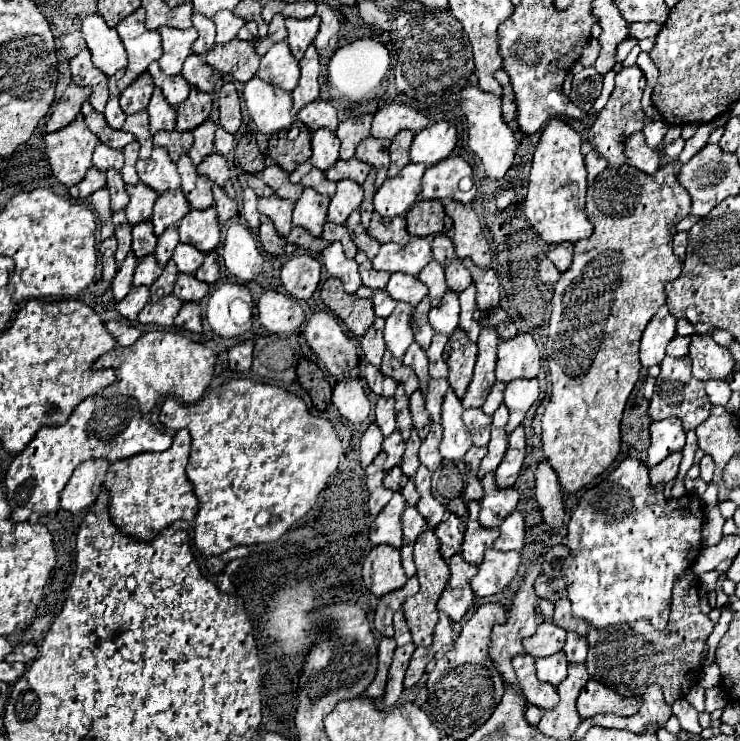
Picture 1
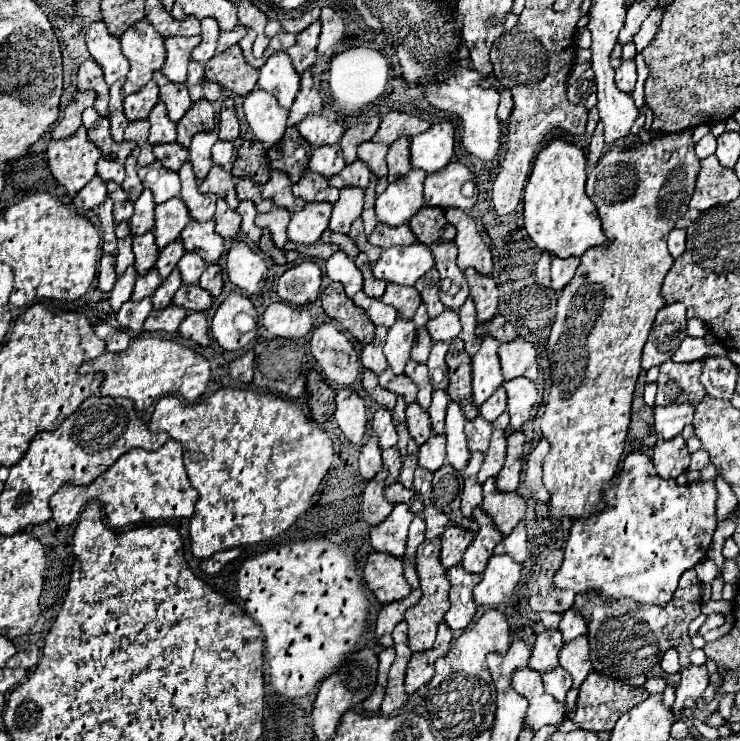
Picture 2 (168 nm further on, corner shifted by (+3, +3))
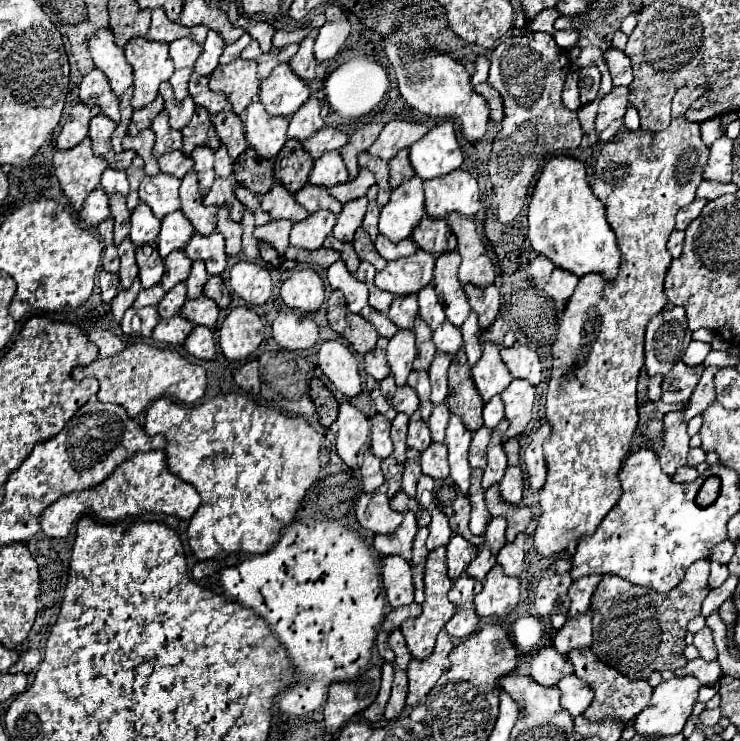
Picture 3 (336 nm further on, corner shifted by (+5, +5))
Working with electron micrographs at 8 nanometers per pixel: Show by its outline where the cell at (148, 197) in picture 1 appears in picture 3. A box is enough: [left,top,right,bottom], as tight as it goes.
[130,200,160,246]

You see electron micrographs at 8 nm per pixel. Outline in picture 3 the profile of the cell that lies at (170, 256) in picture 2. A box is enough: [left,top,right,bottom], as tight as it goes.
[162,250,192,290]

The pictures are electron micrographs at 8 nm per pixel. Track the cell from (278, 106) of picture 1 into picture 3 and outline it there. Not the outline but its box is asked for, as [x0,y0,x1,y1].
[244,100,290,158]

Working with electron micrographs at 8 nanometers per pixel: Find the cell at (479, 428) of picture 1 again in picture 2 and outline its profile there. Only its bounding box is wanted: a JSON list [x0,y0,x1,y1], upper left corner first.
[466,416,492,454]

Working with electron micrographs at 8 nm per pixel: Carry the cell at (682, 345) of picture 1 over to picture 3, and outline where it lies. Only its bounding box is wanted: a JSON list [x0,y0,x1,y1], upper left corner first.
[682,340,712,366]

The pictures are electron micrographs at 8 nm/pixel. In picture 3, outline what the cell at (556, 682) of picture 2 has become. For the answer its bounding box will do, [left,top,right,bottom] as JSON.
[556,674,592,716]

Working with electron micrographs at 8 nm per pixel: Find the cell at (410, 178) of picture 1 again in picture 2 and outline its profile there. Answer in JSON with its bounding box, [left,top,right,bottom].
[376,168,426,228]

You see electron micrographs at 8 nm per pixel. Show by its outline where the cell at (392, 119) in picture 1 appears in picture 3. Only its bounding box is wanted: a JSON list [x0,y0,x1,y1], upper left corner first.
[368,120,428,160]

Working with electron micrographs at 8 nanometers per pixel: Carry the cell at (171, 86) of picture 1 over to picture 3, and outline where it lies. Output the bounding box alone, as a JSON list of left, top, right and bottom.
[160,82,196,130]

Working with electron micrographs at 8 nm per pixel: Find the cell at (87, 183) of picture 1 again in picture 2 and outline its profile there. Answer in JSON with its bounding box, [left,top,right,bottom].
[72,176,108,212]

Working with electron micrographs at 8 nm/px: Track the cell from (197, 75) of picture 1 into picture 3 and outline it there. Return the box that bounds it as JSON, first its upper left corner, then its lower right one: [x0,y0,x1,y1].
[188,74,226,114]

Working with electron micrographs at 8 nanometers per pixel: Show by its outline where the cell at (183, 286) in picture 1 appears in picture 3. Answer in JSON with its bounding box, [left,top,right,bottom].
[180,296,220,328]

